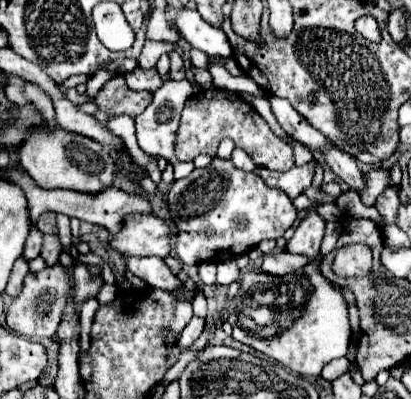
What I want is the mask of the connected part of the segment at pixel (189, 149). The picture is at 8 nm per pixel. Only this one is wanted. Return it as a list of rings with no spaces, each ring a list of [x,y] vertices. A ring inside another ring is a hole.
[[[218,87],[206,91],[202,89],[200,95],[196,95],[184,105],[180,127],[176,131],[174,155],[178,161],[192,161],[202,153],[214,157],[220,141],[224,139],[232,139],[234,145],[244,149],[260,167],[274,171],[288,171],[290,167],[294,167],[292,147],[270,131],[266,121],[254,111],[250,103],[246,103],[238,93],[230,93],[226,89],[218,89]]]

